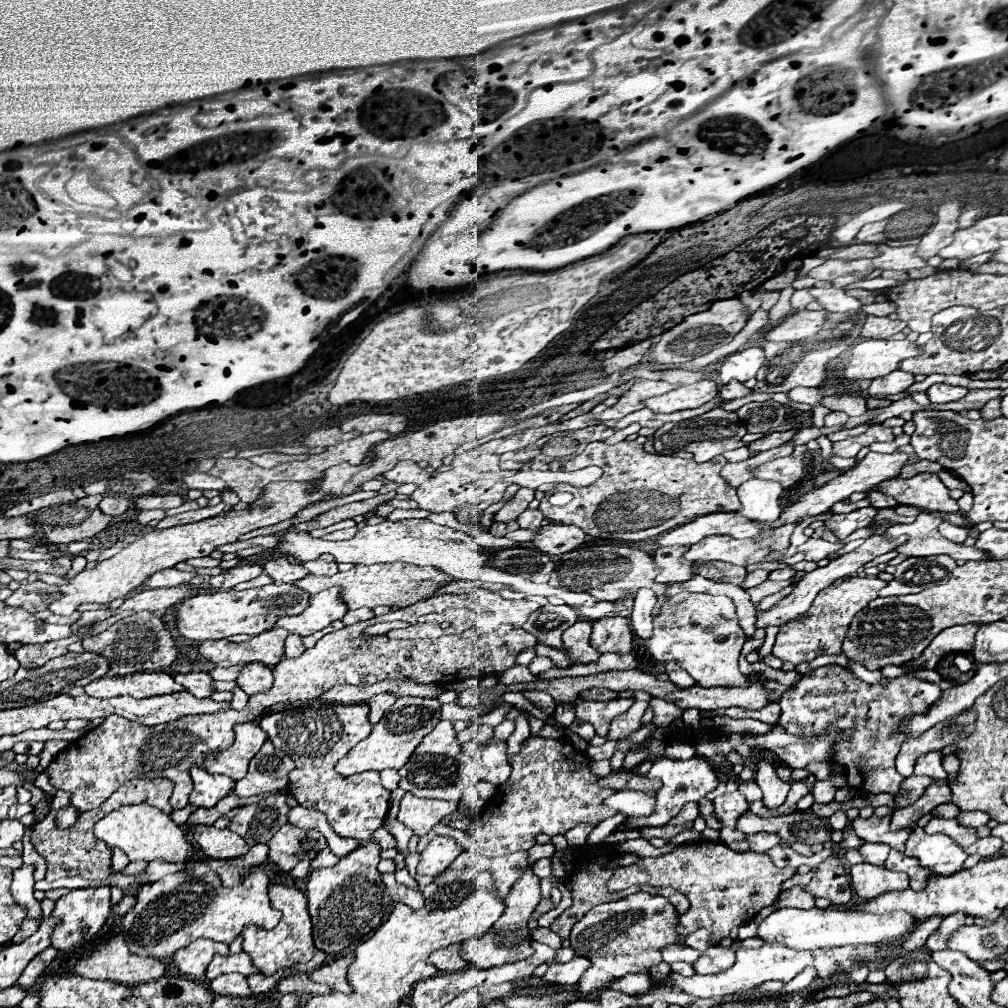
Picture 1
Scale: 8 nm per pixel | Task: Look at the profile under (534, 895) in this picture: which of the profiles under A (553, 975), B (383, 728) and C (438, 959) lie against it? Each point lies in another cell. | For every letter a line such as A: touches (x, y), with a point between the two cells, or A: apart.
A: apart
B: apart
C: touches (461, 956)

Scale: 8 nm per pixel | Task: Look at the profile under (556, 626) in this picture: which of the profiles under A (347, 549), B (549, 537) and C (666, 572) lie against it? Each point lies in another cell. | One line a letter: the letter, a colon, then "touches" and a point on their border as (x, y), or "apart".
A: touches (572, 607)
B: apart
C: apart

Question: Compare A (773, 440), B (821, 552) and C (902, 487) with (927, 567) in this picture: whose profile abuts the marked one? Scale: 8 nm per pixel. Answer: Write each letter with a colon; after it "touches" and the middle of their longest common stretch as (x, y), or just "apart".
A: apart
B: apart
C: apart

